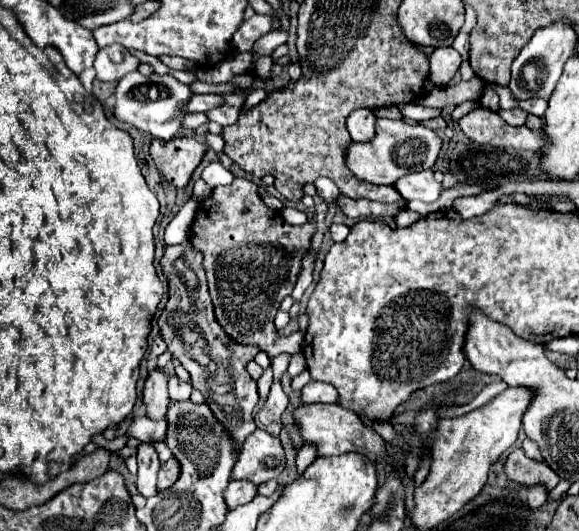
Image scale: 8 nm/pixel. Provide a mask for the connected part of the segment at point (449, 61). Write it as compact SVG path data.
M439 47L429 55L431 61L431 71L429 71L429 81L433 85L447 85L453 75L459 71L461 57L453 47Z

